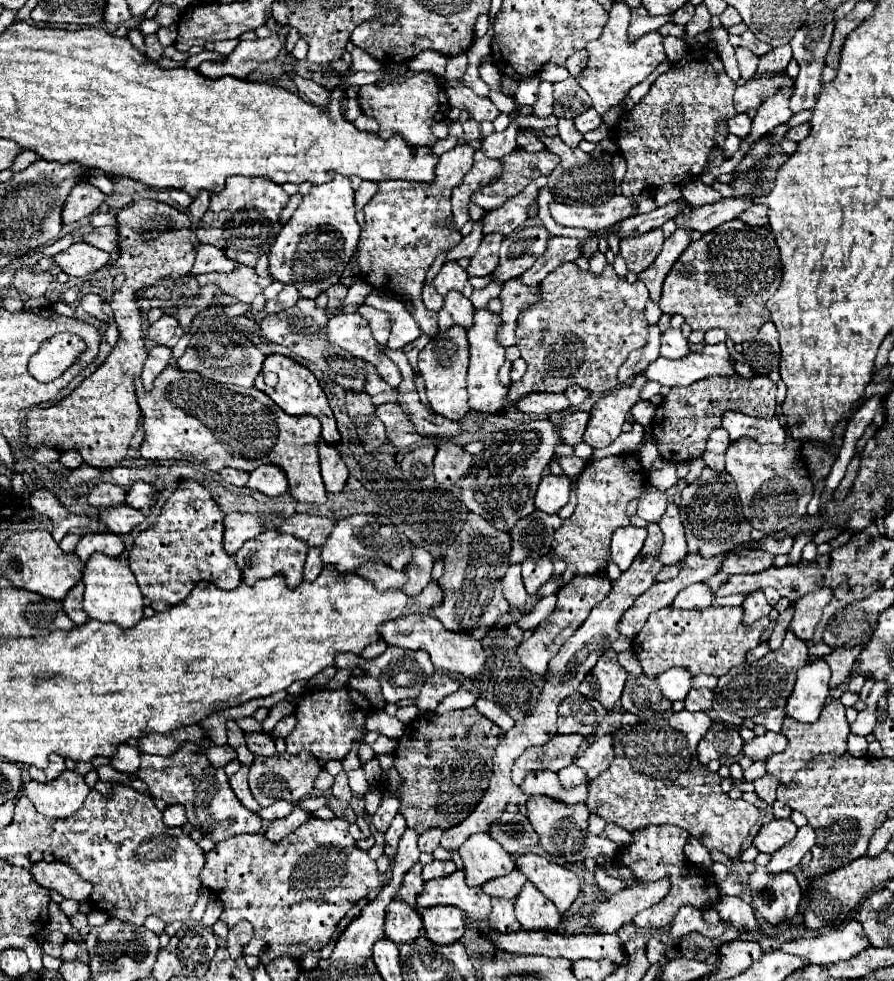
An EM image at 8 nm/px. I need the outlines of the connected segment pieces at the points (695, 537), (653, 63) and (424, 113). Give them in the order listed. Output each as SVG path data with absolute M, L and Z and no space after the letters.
M704 467L702 475L682 491L680 517L686 529L688 551L700 553L706 559L730 551L744 541L750 541L752 525L742 513L738 489L728 471L714 471L710 467Z
M614 1L610 9L610 19L604 25L602 35L596 41L590 41L586 45L588 49L588 65L578 75L578 81L582 89L590 95L592 107L604 115L604 111L624 99L624 95L638 83L642 83L664 59L664 47L662 47L662 35L660 33L646 33L638 41L628 41L626 29L630 23L630 7L622 1Z
M412 73L410 77L386 83L386 85L362 85L358 93L358 103L362 111L370 117L374 117L380 123L378 135L382 139L390 139L394 135L400 135L408 145L434 145L434 135L430 131L434 121L446 119L448 113L448 101L444 87L438 85L432 73Z

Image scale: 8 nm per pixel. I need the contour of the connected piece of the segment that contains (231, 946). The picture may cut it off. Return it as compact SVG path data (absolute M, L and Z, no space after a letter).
M240 921L238 925L230 927L228 931L228 951L232 953L232 957L240 957L242 955L242 947L252 939L252 925L248 921Z

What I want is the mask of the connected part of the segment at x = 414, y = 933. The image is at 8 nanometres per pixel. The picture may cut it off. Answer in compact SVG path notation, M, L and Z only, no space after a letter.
M392 901L386 909L384 931L394 943L410 943L420 935L422 917L418 909L406 905L406 901Z

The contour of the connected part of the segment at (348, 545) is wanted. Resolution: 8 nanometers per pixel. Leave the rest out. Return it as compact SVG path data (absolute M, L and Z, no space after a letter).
M350 515L346 519L340 519L322 547L322 561L332 563L336 565L336 569L348 571L348 573L354 573L354 567L366 561L386 563L392 569L402 571L408 559L410 559L410 539L386 519L372 517L368 521L368 515Z

